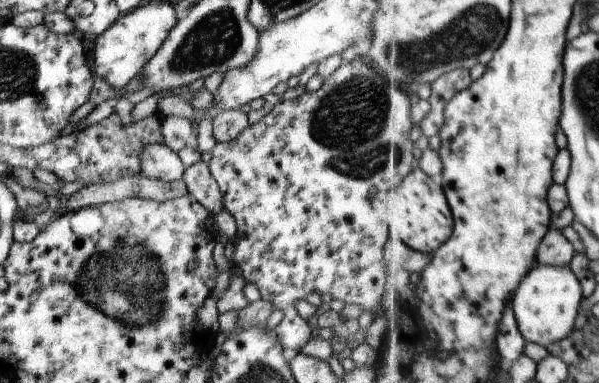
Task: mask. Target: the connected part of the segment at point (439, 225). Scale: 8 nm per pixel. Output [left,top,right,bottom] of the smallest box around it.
[383,163,455,254]

